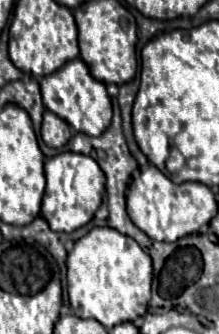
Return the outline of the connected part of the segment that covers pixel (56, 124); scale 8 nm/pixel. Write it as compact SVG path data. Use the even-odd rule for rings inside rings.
M45 111L41 125L41 139L47 147L63 147L71 139L71 129L55 113Z

